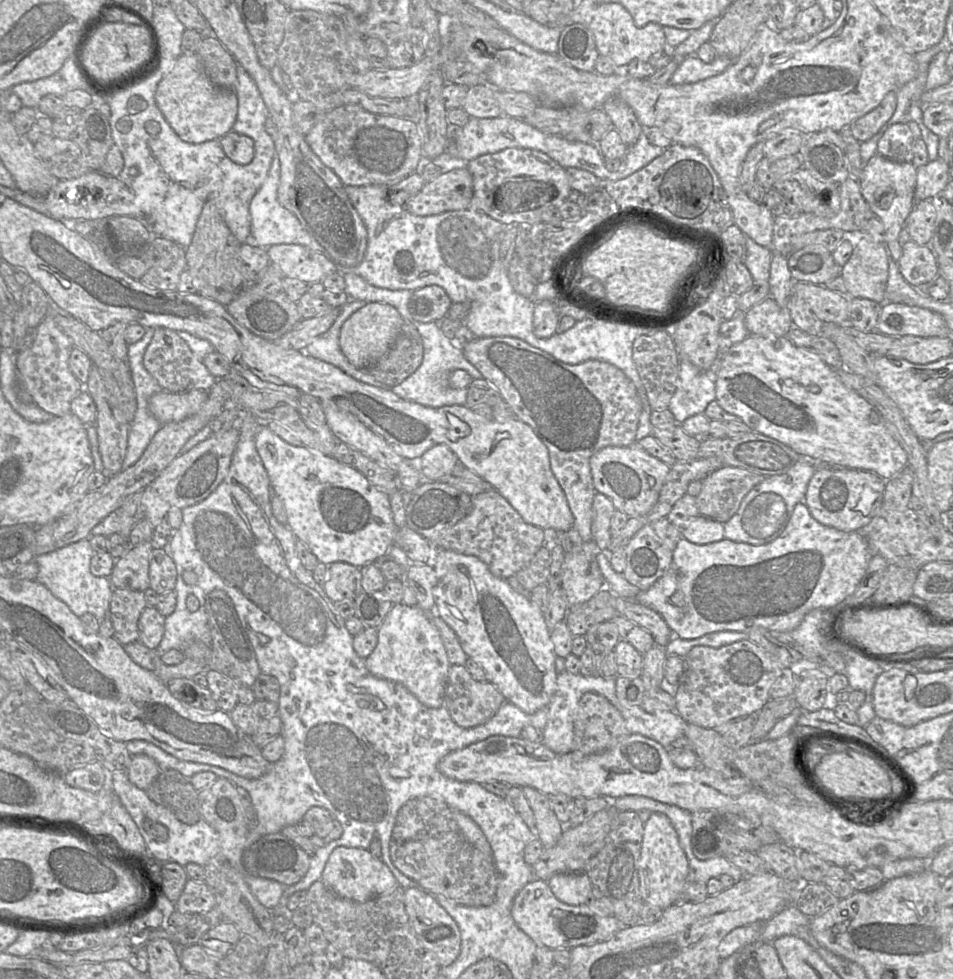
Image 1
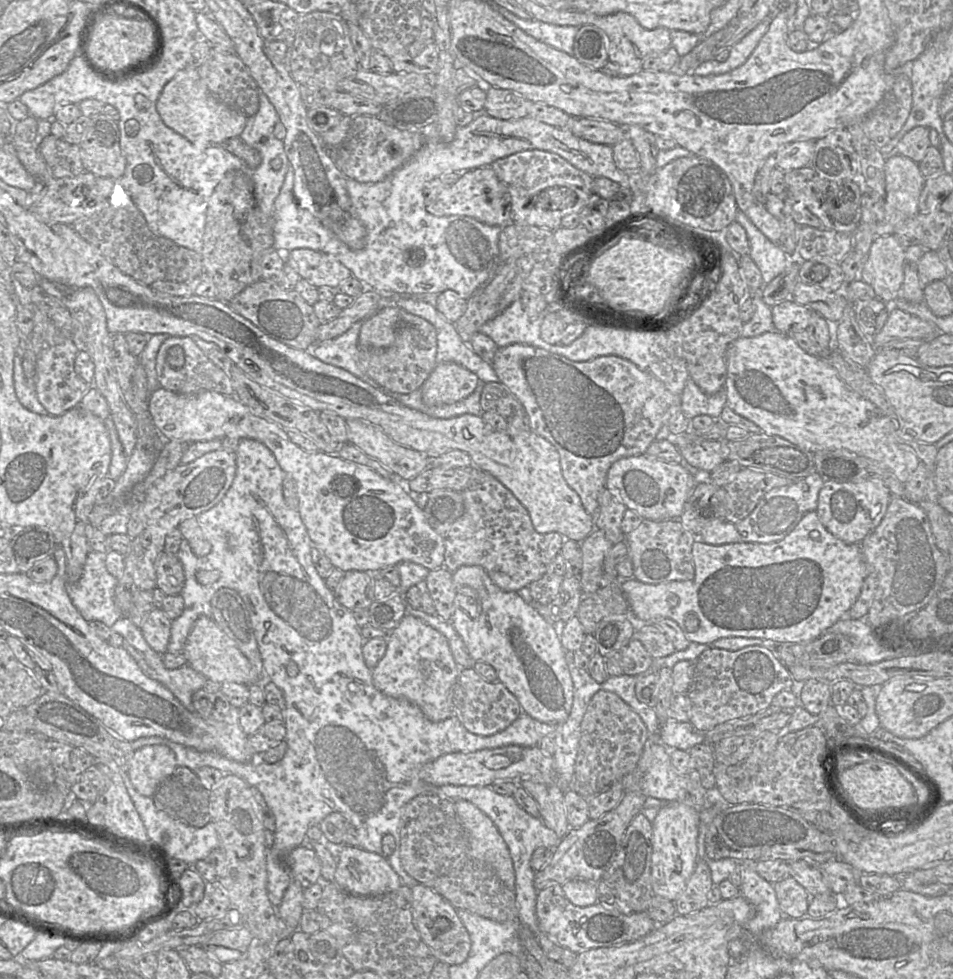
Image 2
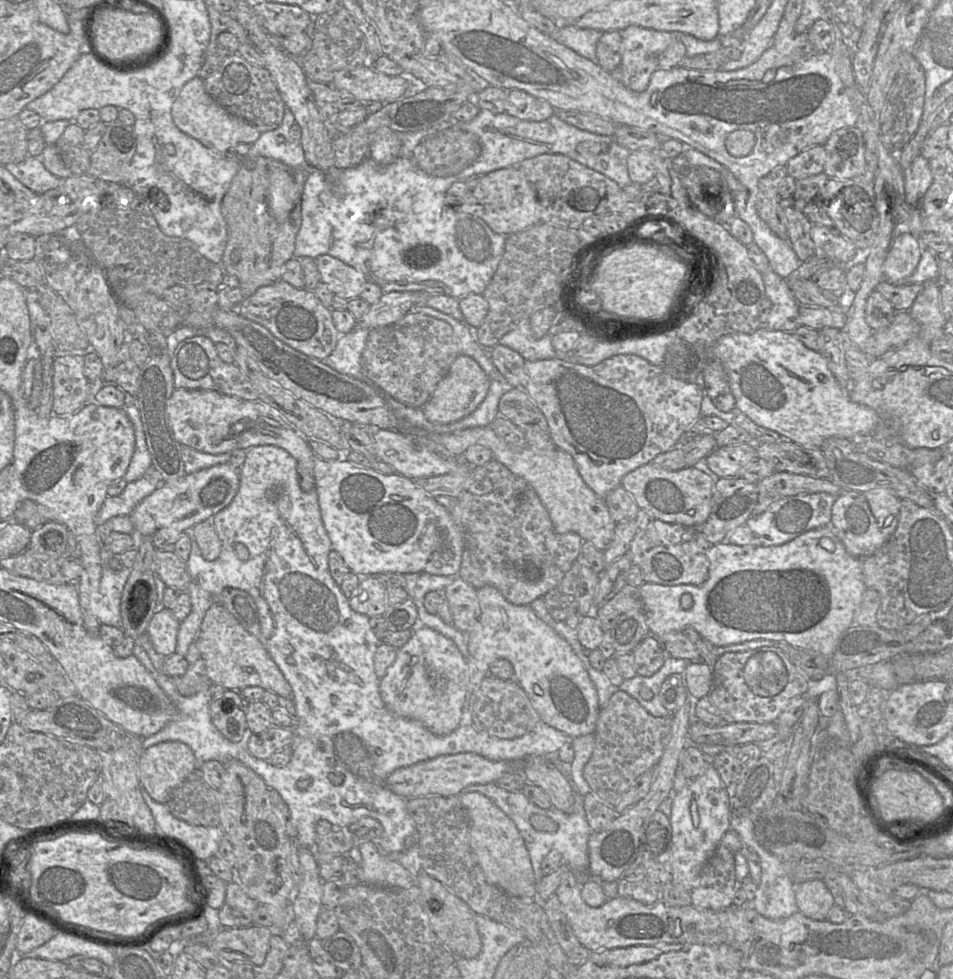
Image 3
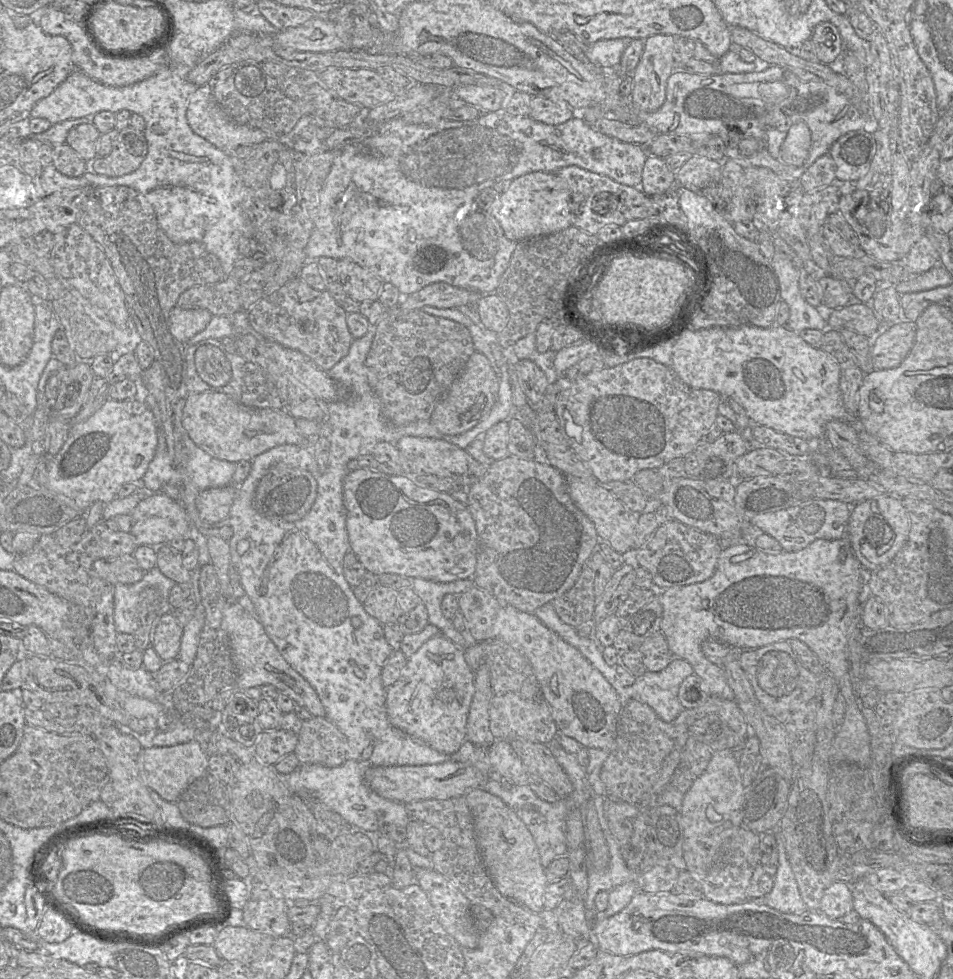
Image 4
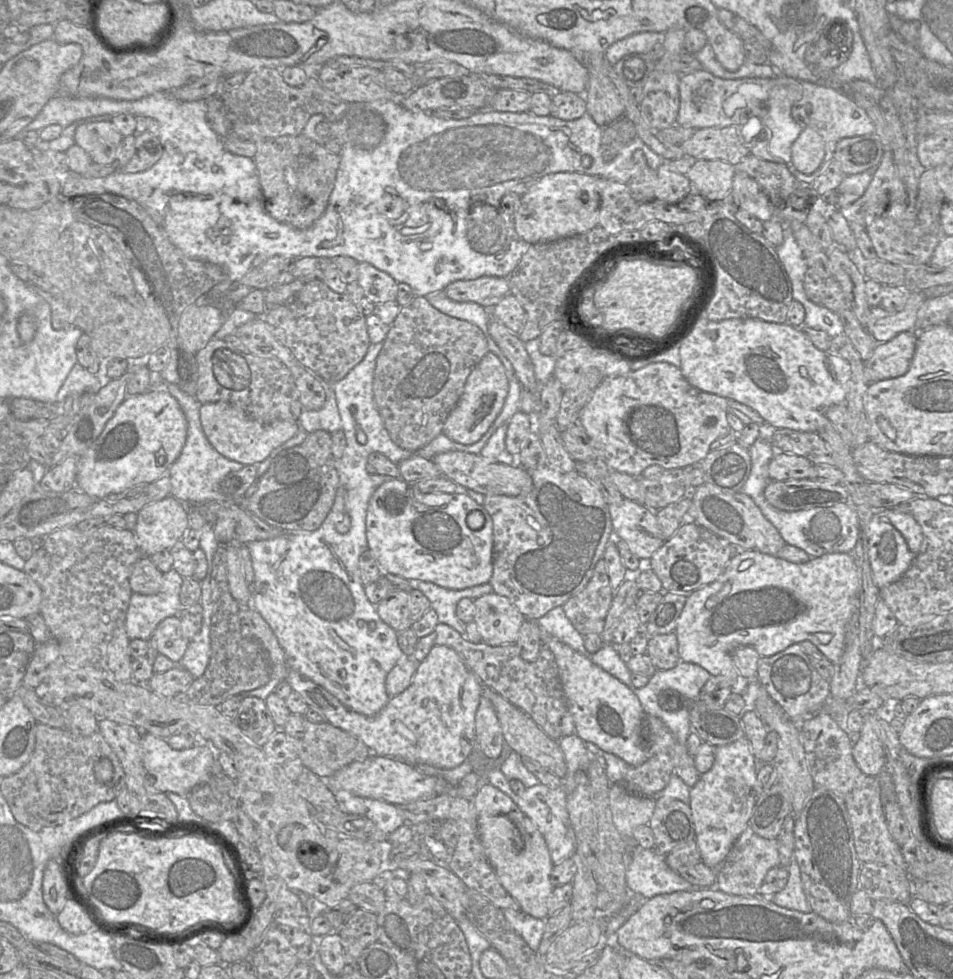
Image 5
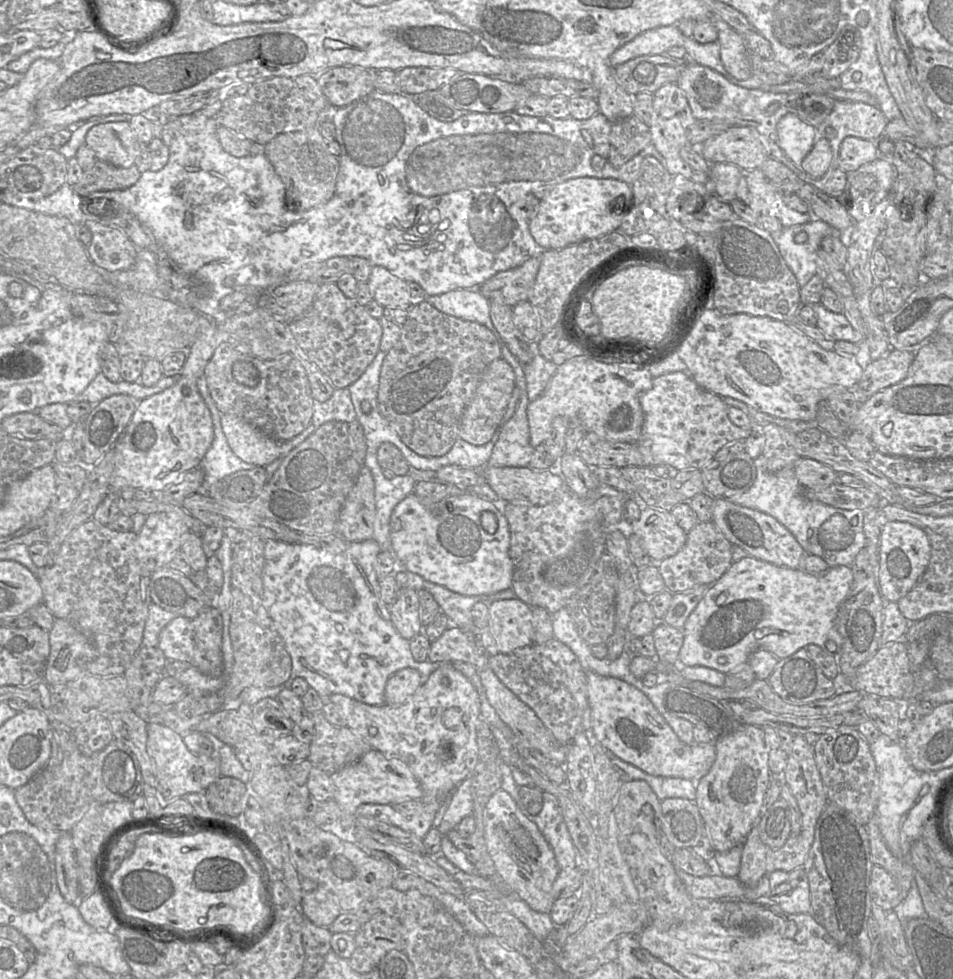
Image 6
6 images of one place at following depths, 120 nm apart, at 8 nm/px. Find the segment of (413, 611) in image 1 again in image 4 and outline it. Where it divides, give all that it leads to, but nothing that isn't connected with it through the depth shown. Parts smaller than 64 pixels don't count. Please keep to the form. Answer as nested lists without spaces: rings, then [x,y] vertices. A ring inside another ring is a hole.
[[[436,635],[407,659],[398,680],[386,688],[386,712],[395,727],[441,753],[453,754],[467,740],[467,717],[473,695],[474,672],[467,664],[463,650],[445,636]]]

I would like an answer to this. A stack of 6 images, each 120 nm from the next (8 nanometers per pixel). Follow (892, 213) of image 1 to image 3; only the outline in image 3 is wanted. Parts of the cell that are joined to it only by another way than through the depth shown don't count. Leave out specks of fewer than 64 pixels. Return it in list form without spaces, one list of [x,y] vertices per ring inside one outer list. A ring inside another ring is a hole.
[[[916,157],[909,167],[903,169],[905,198],[908,204],[919,207],[934,179],[928,159]]]

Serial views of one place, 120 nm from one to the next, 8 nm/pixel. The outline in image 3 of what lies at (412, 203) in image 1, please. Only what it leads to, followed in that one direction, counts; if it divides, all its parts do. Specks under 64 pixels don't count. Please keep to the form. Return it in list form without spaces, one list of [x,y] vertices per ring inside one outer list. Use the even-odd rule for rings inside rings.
[[[518,167],[492,171],[478,178],[471,195],[459,211],[481,218],[497,234],[509,236],[541,223],[541,206],[534,187]]]

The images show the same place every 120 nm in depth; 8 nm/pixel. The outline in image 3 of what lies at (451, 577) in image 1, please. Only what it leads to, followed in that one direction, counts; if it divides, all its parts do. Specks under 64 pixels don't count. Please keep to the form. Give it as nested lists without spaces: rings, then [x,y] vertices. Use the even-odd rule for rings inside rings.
[[[492,586],[477,589],[479,615],[466,636],[469,656],[469,682],[463,722],[470,723],[472,695],[489,675],[490,665],[498,659],[511,662],[514,680],[528,695],[546,725],[571,738],[594,734],[600,707],[596,688],[571,645],[541,620],[530,605],[509,602]]]

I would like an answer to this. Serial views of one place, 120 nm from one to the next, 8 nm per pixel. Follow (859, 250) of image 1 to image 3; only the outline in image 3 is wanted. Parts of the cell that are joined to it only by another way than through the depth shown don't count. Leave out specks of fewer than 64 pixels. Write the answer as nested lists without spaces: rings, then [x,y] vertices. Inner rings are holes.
[[[909,232],[897,236],[883,264],[883,278],[893,285],[905,284],[915,271],[922,254],[919,238]]]

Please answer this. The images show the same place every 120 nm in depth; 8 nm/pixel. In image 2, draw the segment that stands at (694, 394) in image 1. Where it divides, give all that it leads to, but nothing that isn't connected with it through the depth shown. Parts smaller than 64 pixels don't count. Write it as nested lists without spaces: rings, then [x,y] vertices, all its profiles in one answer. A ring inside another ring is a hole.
[[[689,378],[681,394],[681,410],[688,419],[698,415],[709,415],[719,419],[723,408],[727,405],[727,392],[724,387],[714,395],[708,395]]]

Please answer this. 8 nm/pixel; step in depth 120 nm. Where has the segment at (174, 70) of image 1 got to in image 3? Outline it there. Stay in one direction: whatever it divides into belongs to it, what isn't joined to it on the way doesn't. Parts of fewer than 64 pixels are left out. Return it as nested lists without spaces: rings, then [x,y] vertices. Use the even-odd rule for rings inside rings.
[[[200,76],[194,77],[183,86],[172,105],[171,115],[181,131],[201,142],[212,152],[221,155],[230,154],[231,149],[239,143],[253,144],[261,135],[256,126],[225,110],[206,91],[204,80]]]

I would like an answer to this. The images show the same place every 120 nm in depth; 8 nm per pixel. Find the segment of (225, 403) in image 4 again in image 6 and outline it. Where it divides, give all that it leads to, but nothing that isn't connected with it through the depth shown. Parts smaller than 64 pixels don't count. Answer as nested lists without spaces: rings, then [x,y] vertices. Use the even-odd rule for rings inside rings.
[[[222,414],[221,426],[229,447],[244,462],[265,467],[279,457],[284,442],[270,438],[244,419]]]

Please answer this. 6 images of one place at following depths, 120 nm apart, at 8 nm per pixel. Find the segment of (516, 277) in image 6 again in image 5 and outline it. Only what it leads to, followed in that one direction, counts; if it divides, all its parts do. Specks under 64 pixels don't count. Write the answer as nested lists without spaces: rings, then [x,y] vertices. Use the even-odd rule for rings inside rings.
[[[483,276],[452,282],[443,292],[457,302],[475,302],[485,308],[493,308],[509,294],[510,288],[507,277]]]

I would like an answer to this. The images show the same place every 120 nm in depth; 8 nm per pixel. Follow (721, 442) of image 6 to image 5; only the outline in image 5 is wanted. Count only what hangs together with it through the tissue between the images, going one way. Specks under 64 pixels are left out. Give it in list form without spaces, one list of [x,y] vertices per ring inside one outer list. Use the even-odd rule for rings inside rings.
[[[657,362],[624,375],[605,377],[578,420],[597,450],[598,461],[609,471],[639,478],[651,465],[666,470],[701,462],[710,445],[732,431],[726,417],[727,400],[691,386],[680,368]]]

